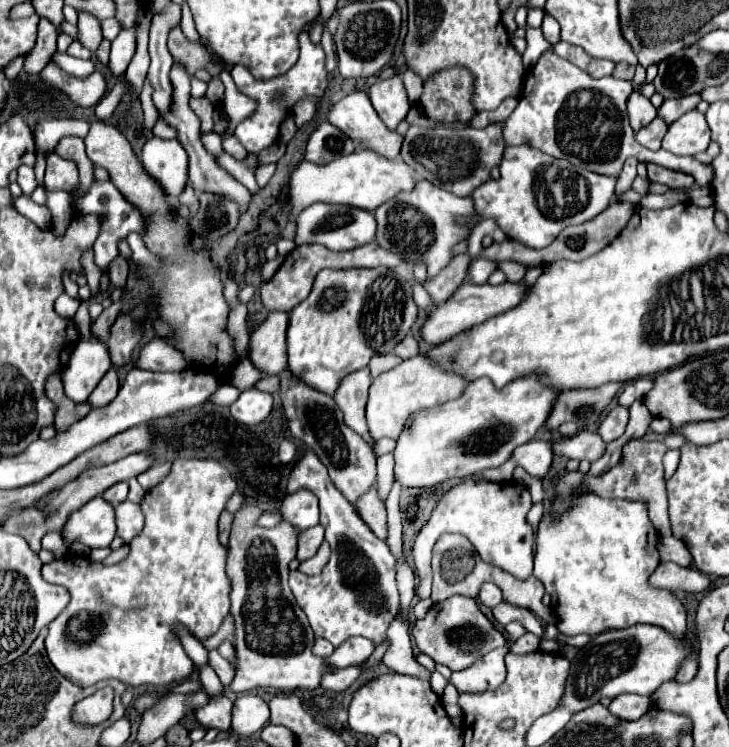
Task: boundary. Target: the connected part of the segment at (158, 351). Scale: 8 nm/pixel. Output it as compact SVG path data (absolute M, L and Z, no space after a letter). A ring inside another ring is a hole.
M160 337L144 345L136 359L136 367L146 371L182 371L184 365L184 355Z

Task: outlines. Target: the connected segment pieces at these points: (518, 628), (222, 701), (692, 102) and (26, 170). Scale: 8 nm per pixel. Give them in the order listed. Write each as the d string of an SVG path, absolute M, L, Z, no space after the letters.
M512 621L504 629L508 633L508 643L514 643L518 637L522 637L526 633L526 629L524 629L524 625L520 625L520 621Z
M222 695L210 701L208 705L196 709L194 717L202 725L208 725L220 731L228 731L230 729L230 709L232 709L232 701L226 695Z
M688 95L688 97L680 97L680 99L666 99L662 103L662 107L658 109L658 115L666 119L666 123L674 123L678 117L682 117L684 113L696 109L696 105L702 101L700 95Z
M20 165L20 169L18 169L18 185L24 191L24 195L32 193L38 187L38 183L34 179L34 169L30 165Z

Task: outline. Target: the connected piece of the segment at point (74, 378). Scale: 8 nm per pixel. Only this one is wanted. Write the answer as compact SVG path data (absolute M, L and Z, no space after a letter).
M94 341L76 343L68 367L62 371L64 393L74 403L84 403L104 373L110 369L110 355L106 345Z

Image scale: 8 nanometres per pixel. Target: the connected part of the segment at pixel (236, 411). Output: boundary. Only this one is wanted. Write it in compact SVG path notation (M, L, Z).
M246 389L242 395L230 405L230 415L244 425L258 425L272 411L272 395L262 393L258 389Z

